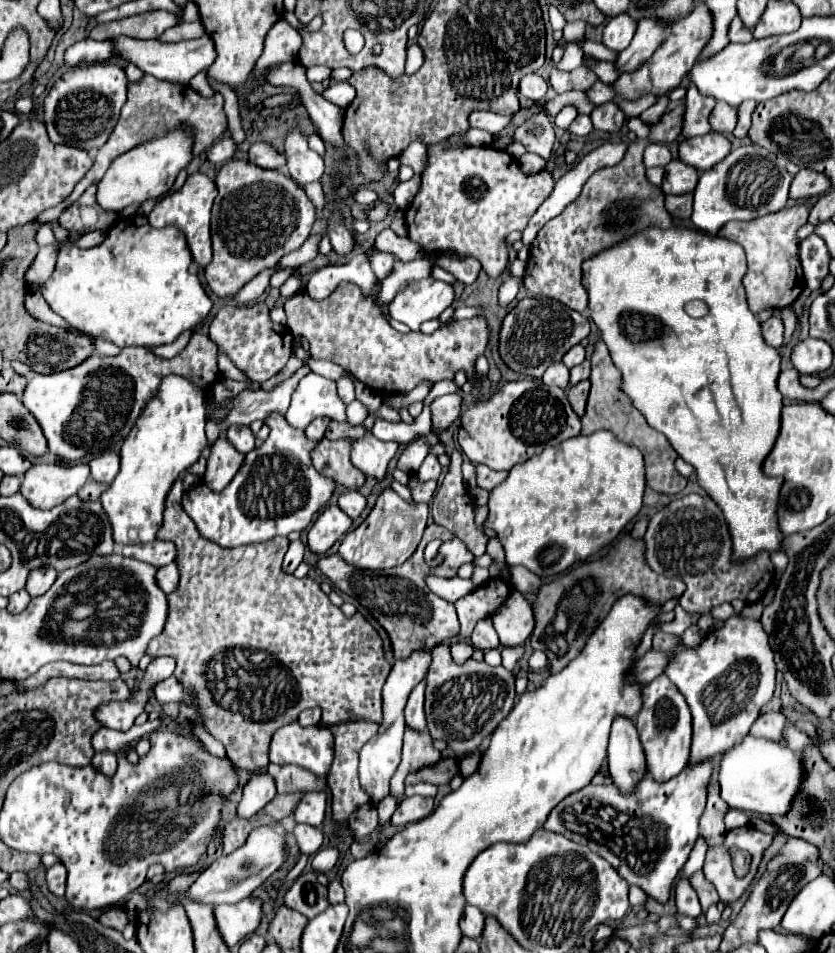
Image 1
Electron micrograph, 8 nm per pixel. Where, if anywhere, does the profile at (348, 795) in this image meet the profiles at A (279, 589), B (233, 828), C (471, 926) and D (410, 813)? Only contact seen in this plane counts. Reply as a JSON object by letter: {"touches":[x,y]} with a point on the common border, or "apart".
{"A":{"touches":[355,720]},"B":"apart","C":"apart","D":"apart"}

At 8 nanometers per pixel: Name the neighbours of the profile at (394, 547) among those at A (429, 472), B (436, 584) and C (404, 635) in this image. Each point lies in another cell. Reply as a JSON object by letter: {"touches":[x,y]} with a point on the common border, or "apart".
{"A":"apart","B":"apart","C":{"touches":[382,568]}}

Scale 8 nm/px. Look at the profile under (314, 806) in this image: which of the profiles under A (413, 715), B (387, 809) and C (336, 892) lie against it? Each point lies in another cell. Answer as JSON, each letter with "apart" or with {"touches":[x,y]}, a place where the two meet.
{"A":"apart","B":"apart","C":"apart"}

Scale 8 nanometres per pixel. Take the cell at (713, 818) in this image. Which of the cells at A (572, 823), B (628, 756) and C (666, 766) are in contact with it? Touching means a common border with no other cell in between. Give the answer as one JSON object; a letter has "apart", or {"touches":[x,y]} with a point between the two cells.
{"A":{"touches":[705,805]},"B":"apart","C":"apart"}

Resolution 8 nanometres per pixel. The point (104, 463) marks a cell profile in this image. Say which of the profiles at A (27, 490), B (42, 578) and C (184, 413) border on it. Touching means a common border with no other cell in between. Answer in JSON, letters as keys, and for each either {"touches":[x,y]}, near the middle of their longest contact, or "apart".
{"A":{"touches":[89,469]},"B":"apart","C":{"touches":[118,470]}}

